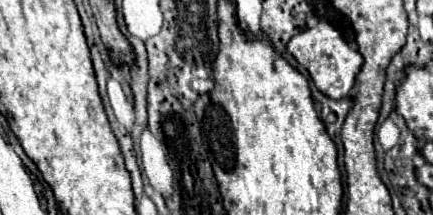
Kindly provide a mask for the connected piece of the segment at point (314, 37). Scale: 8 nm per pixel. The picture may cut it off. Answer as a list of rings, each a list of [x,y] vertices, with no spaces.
[[[325,21],[317,23],[311,29],[305,29],[305,31],[297,33],[287,43],[287,53],[293,55],[295,61],[303,69],[307,69],[307,73],[311,75],[315,87],[323,95],[327,95],[327,97],[331,97],[335,101],[349,95],[349,91],[351,91],[351,87],[355,83],[355,77],[357,77],[357,71],[361,69],[361,55],[355,49],[351,49],[351,45],[343,39],[343,35],[333,25],[329,25]]]

